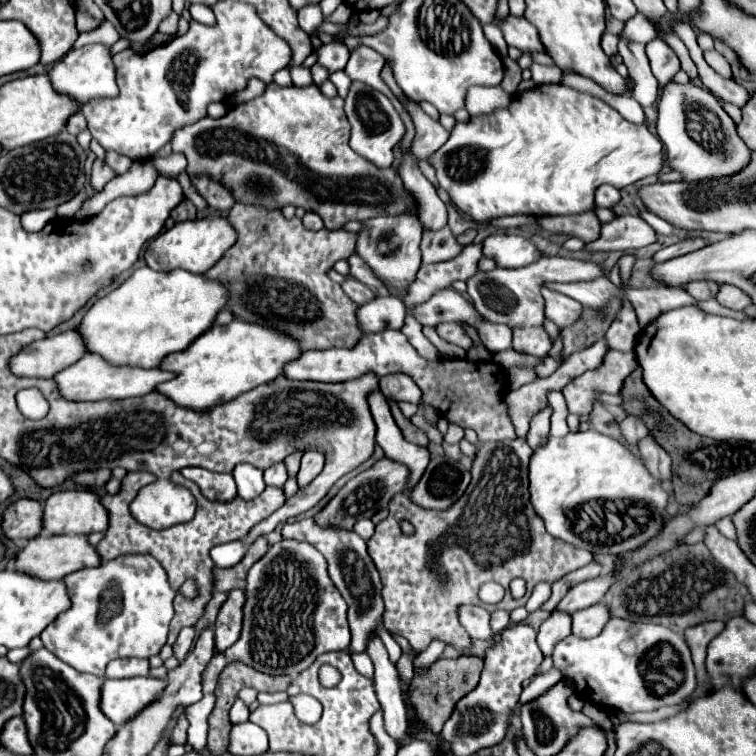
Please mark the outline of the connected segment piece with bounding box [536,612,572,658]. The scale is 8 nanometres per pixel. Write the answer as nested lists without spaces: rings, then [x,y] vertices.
[[[552,612],[550,618],[542,622],[542,626],[540,626],[540,630],[538,630],[538,636],[536,636],[536,642],[538,642],[544,658],[552,656],[554,646],[556,646],[562,638],[570,636],[570,622],[572,622],[570,616],[568,616],[568,614],[562,614],[562,612],[556,612],[556,614]]]

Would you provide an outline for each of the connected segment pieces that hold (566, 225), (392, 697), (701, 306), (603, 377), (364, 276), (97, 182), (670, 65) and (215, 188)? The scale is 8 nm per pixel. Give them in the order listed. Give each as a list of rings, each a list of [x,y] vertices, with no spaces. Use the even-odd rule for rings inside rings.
[[[586,210],[576,216],[542,216],[542,218],[536,218],[536,222],[548,232],[576,236],[584,242],[596,240],[600,232],[600,220],[596,218],[594,210]]]
[[[372,634],[368,638],[366,646],[368,656],[374,662],[374,688],[376,696],[382,704],[384,712],[384,728],[392,740],[396,740],[398,746],[408,742],[408,722],[406,722],[406,708],[402,702],[400,694],[400,680],[398,680],[398,670],[390,662],[388,652],[380,640],[380,636]]]
[[[716,300],[696,302],[696,304],[692,304],[692,306],[696,306],[698,310],[704,310],[704,312],[708,312],[708,314],[722,314],[722,316],[732,316],[732,314],[734,314],[732,310],[726,310],[724,306],[720,306]]]
[[[608,348],[602,364],[594,370],[584,372],[582,376],[574,378],[562,388],[562,394],[568,404],[568,412],[582,416],[588,414],[596,396],[594,392],[608,392],[618,394],[624,378],[636,368],[636,354],[632,352],[620,352],[614,348]]]
[[[356,254],[350,256],[348,264],[350,264],[350,276],[354,276],[356,280],[366,284],[368,288],[384,288],[384,284],[376,278],[376,274],[372,274],[372,270],[366,266],[366,262],[360,256]]]
[[[96,160],[92,166],[92,172],[90,172],[90,186],[96,192],[100,192],[106,186],[106,182],[110,182],[112,178],[114,178],[114,172],[102,160]]]
[[[654,38],[652,42],[646,44],[646,56],[650,60],[652,74],[656,76],[660,86],[668,84],[672,80],[672,76],[680,70],[680,60],[670,50],[670,46],[666,46],[660,38]]]
[[[198,176],[198,178],[192,178],[192,184],[198,188],[198,192],[206,198],[206,202],[214,208],[214,210],[220,210],[220,212],[226,212],[234,206],[234,198],[232,194],[218,182],[206,178],[206,176]]]

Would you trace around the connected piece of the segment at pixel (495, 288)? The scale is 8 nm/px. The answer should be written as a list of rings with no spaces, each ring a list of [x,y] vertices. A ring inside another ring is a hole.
[[[552,256],[552,258],[540,258],[538,262],[516,270],[496,268],[492,272],[476,272],[466,284],[476,310],[484,318],[496,324],[506,324],[510,328],[516,328],[516,326],[544,324],[545,303],[540,296],[540,286],[544,282],[580,282],[580,280],[596,280],[600,276],[606,276],[606,270],[596,262]]]

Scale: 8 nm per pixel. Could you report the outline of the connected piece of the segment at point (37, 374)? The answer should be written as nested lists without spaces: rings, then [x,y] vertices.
[[[76,330],[36,340],[16,356],[12,356],[10,370],[18,378],[52,378],[56,372],[68,368],[84,356],[84,342]]]

